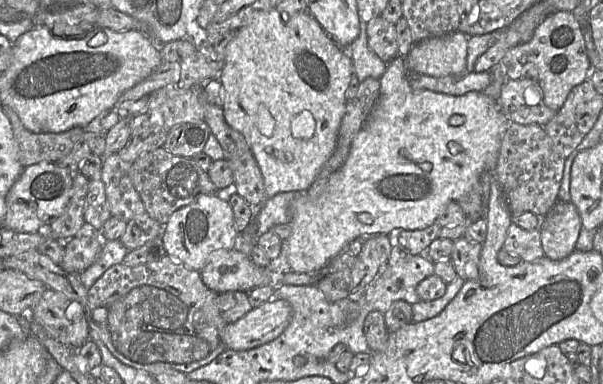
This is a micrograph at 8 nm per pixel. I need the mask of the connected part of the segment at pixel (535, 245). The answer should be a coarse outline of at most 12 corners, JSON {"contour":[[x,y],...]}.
{"contour":[[513,222],[503,248],[524,262],[545,256],[540,230]]}

